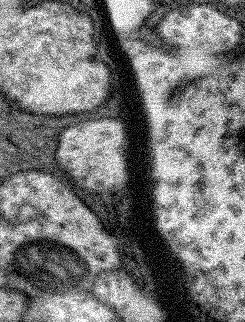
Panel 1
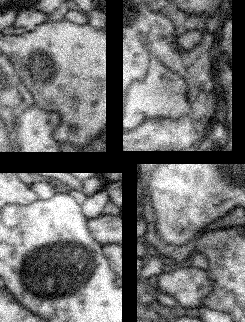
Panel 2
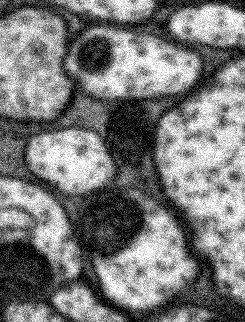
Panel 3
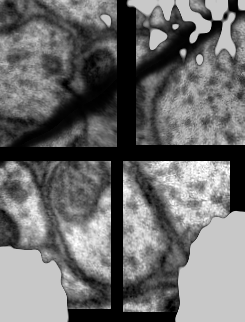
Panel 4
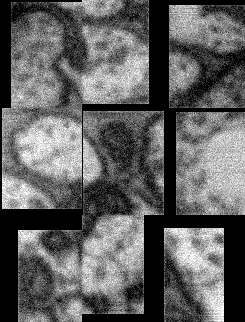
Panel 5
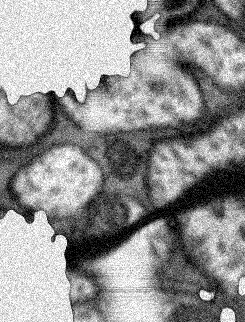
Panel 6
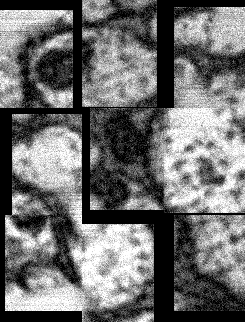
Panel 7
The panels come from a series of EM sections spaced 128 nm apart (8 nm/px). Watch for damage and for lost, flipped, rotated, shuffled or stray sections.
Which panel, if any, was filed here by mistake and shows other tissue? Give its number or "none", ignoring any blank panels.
2

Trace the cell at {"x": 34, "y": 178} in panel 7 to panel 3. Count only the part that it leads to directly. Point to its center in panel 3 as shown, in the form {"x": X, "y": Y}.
{"x": 75, "y": 161}

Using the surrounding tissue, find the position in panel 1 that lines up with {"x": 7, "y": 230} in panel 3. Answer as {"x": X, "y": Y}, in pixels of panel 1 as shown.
{"x": 31, "y": 222}

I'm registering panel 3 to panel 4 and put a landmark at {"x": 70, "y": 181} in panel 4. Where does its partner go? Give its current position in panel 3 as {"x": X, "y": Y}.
{"x": 96, "y": 216}

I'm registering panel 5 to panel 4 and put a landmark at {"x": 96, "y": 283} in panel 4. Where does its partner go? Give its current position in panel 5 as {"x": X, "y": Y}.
{"x": 96, "y": 300}

